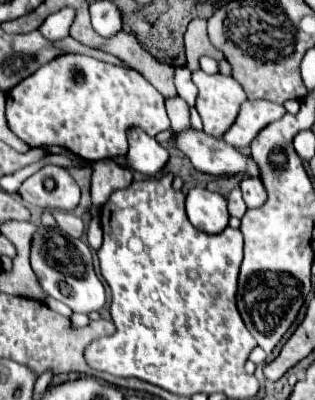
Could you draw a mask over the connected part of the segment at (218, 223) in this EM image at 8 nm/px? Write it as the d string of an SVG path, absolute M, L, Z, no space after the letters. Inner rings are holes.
M195 187L189 191L185 205L187 217L197 229L205 233L219 233L223 231L223 227L227 227L229 213L223 195Z

